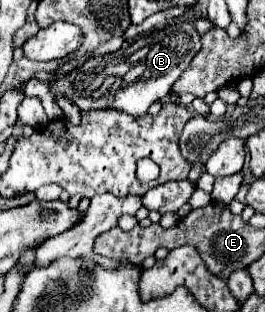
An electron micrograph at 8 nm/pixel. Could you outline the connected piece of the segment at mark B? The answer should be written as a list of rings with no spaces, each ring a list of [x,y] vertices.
[[[190,22],[172,24],[150,36],[134,38],[126,50],[120,48],[118,52],[90,58],[68,74],[52,76],[52,80],[48,80],[48,88],[54,100],[64,96],[72,100],[82,112],[114,108],[140,118],[144,112],[148,112],[152,102],[162,100],[170,92],[172,84],[180,78],[198,50],[200,36],[194,26]]]

